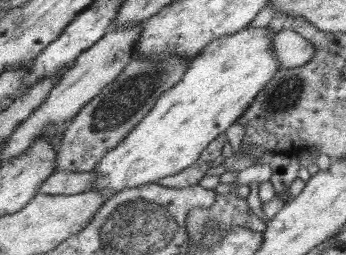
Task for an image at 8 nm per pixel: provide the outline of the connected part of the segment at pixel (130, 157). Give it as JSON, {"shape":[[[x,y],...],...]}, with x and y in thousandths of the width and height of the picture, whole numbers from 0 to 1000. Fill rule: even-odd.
{"shape":[[[711,106],[685,133],[636,141],[592,180],[575,216],[549,235],[526,310],[483,361],[468,361],[431,447],[399,478],[358,553],[298,612],[269,667],[283,682],[283,698],[257,749],[286,753],[286,769],[298,769],[306,788],[355,745],[509,686],[564,639],[610,553],[650,522],[668,486],[708,447],[754,349],[775,333],[789,294],[812,267],[786,188],[795,129],[772,114]]]}

